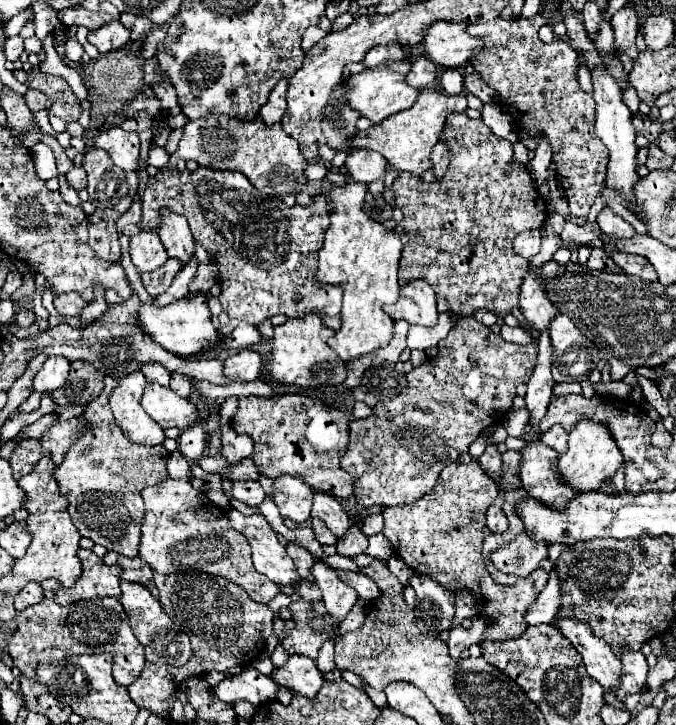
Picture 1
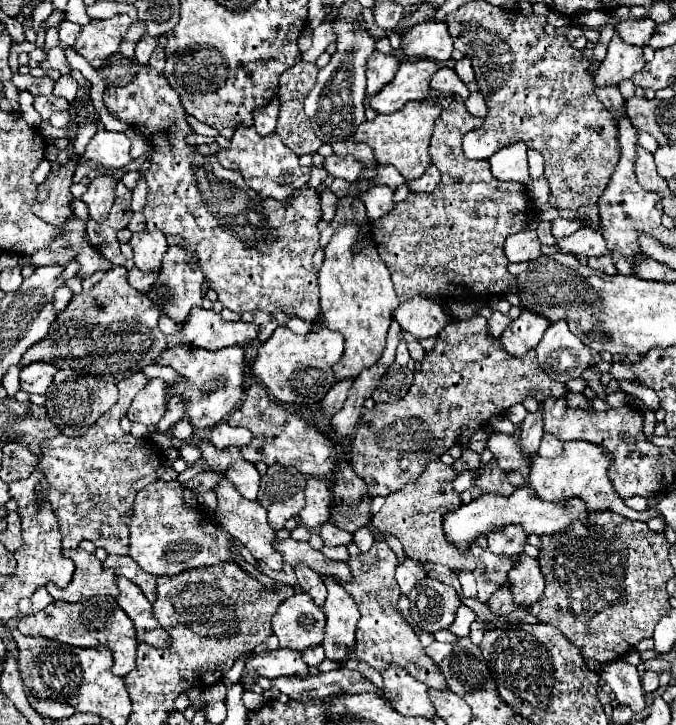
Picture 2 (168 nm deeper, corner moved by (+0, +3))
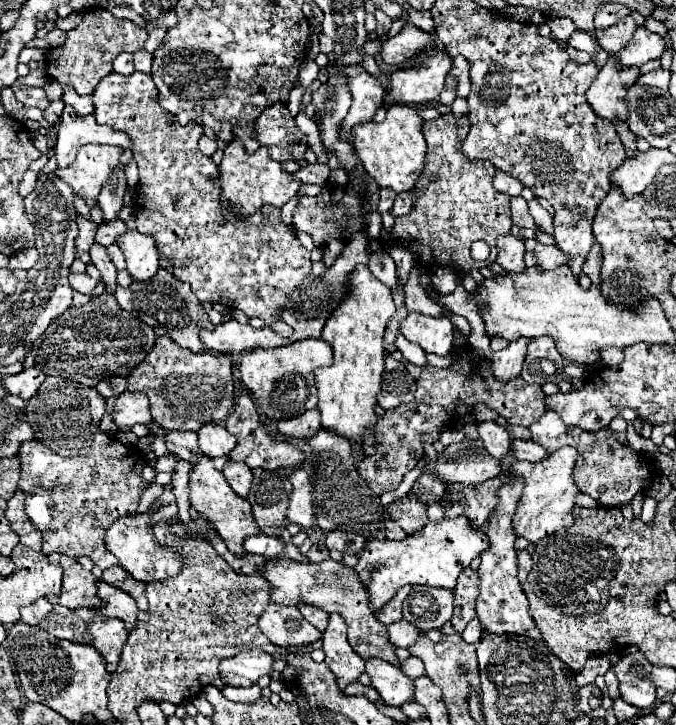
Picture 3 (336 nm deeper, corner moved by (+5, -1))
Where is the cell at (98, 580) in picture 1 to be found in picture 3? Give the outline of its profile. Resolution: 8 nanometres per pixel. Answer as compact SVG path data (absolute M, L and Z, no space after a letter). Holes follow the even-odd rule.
M61 555L63 567L63 589L55 603L77 609L77 607L103 607L103 601L97 597L97 579L93 573L85 571L73 557Z

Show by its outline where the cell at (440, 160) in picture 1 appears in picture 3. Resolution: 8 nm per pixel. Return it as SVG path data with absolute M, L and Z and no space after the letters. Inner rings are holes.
M411 189L411 191L405 191L405 193L397 195L397 199L395 199L395 203L393 203L393 209L391 209L393 215L399 217L399 215L409 213L415 201L417 201L417 189Z

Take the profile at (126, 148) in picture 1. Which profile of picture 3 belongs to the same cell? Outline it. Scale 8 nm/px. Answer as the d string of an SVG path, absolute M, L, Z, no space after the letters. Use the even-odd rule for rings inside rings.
M83 145L73 165L55 171L55 175L71 185L73 193L81 195L87 205L93 207L101 187L109 181L113 169L119 165L121 153L123 149L115 145Z

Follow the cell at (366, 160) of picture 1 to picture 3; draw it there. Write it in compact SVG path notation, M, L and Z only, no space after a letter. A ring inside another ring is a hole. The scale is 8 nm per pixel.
M315 163L315 165L303 165L293 177L301 183L313 183L313 185L323 185L329 181L329 173L331 169L323 163Z

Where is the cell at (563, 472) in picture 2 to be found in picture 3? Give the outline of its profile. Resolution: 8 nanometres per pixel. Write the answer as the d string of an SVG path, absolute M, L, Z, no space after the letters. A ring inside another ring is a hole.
M561 447L553 451L545 461L539 463L527 463L515 459L511 463L513 473L525 477L525 493L521 495L521 501L517 503L517 509L513 513L513 529L519 537L525 537L533 543L539 539L573 525L573 507L575 507L575 497L581 493L575 485L573 471L577 463L577 449L573 447Z

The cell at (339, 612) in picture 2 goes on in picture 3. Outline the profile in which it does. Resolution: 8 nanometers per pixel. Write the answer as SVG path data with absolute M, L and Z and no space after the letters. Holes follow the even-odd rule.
M339 613L329 615L329 625L323 631L323 647L325 651L325 663L333 671L339 689L345 689L345 685L357 681L359 673L363 673L365 661L351 649L347 641L347 629L345 621Z

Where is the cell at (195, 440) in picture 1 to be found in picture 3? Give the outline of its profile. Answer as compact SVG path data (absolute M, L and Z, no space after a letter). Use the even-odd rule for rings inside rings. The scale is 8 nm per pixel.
M167 335L159 337L151 353L133 369L129 391L149 395L157 425L173 431L197 431L207 423L225 421L233 407L233 375L229 353L193 353L175 345Z

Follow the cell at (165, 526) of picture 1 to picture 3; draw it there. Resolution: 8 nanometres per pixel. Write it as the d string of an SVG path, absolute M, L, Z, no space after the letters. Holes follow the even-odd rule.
M157 499L149 505L147 511L143 513L135 513L135 515L123 515L119 517L105 533L105 545L109 551L115 553L115 557L119 559L119 565L129 571L137 581L143 583L151 583L151 581L163 581L169 579L173 575L177 575L185 563L187 557L179 551L179 549L169 549L167 545L161 545L155 535L153 535L153 527L151 527L151 519L153 515L161 509L161 505L157 505Z

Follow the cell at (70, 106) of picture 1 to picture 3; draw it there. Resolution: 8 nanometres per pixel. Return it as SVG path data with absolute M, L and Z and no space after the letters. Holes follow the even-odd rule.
M15 81L11 89L13 89L17 101L27 105L27 107L45 109L49 105L49 99L47 99L47 95L45 95L45 91L41 87L27 87L27 85L21 85L19 81Z

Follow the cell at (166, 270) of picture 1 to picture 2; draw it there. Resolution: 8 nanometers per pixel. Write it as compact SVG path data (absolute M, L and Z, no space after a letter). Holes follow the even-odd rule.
M132 267L130 271L128 271L128 283L134 287L134 289L138 289L138 291L148 291L152 285L154 285L154 281L158 279L158 275L160 273L144 273L144 271L140 271L138 267Z

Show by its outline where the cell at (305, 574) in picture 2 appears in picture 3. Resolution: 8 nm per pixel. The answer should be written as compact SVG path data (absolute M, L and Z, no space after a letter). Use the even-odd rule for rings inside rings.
M299 603L299 611L301 611L301 615L303 615L309 623L313 623L319 631L325 629L327 619L329 619L329 613L323 613L319 607L307 605L307 603Z

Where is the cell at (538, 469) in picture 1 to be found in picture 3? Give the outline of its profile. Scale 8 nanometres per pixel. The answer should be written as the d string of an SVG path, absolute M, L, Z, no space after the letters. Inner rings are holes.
M495 421L479 423L479 437L483 439L487 453L497 461L501 461L511 447L511 437L509 437L507 429L497 425Z

